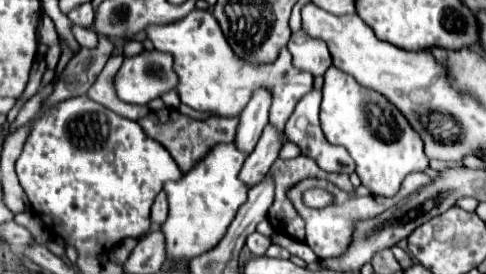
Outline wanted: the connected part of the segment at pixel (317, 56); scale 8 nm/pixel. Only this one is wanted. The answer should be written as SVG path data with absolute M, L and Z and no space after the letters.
M302 29L298 33L292 33L288 41L288 51L294 57L296 67L312 75L324 75L324 71L332 65L328 45L322 39L308 37Z

